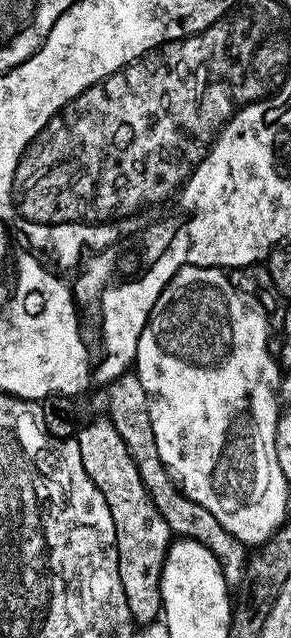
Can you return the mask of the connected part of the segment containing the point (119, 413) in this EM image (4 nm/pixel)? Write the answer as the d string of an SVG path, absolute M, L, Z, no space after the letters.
M127 371L119 378L112 380L107 386L108 392L109 412L107 412L107 418L113 423L115 430L119 430L119 438L123 438L123 442L143 478L143 486L147 486L149 497L155 502L159 514L163 514L170 533L177 538L198 540L200 544L207 546L207 550L211 550L211 554L215 554L226 582L230 586L240 584L247 559L246 545L241 544L239 538L227 534L227 530L223 530L223 526L219 526L215 514L203 510L203 506L199 506L179 490L174 477L159 458L159 450L155 446L155 430L151 430L147 390L143 390L143 382L139 382L136 371Z

